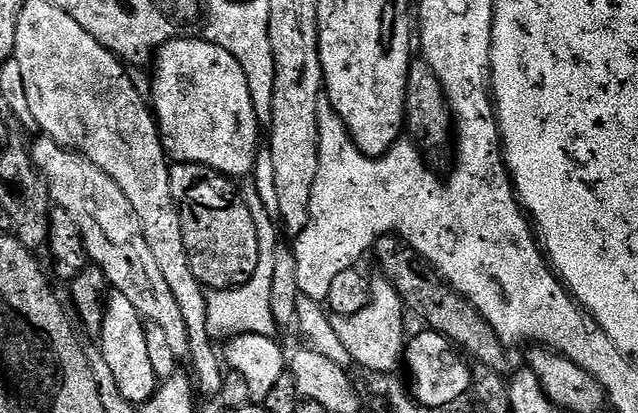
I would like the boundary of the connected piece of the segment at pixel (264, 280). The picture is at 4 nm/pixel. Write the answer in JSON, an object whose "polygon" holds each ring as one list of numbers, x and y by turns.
{"polygon":[[252,177,245,178,239,186,239,193,244,199,245,205,252,214,252,221,256,228,257,241,257,263,256,271,248,283,244,283,235,289,216,289,206,293,206,306,208,307,207,332,211,338,231,339,251,333,273,338,276,333,276,326,272,315,271,290,272,290,272,271,275,266,275,251,280,246,278,240,279,228,270,216,262,199,258,193,258,187]]}

